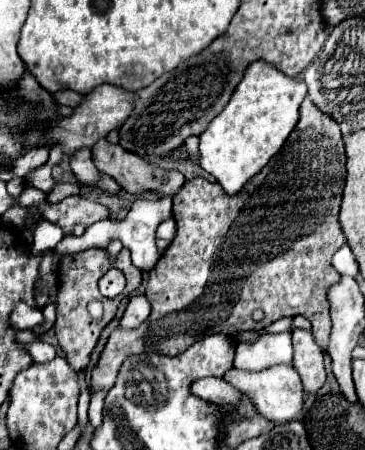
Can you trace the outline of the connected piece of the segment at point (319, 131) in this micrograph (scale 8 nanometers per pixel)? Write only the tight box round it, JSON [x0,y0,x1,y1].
[91,98,345,392]

